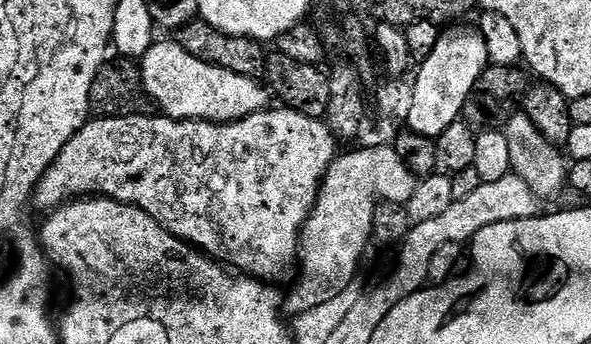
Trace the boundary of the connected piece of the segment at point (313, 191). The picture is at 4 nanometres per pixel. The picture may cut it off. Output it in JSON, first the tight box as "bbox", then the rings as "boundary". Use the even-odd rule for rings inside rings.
{"bbox":[34,106,338,282],"boundary":[[[287,106],[269,107],[263,112],[255,112],[241,120],[232,120],[229,124],[213,124],[210,120],[174,120],[163,114],[145,114],[142,116],[100,116],[89,119],[82,130],[66,142],[62,154],[48,168],[48,173],[40,179],[34,193],[35,203],[41,204],[47,210],[56,210],[77,199],[106,196],[109,200],[121,200],[123,204],[132,204],[142,208],[146,214],[155,218],[162,227],[174,233],[185,242],[191,242],[207,255],[231,266],[237,273],[261,282],[276,282],[284,280],[292,263],[298,260],[298,245],[302,240],[309,216],[316,208],[316,200],[320,197],[321,185],[328,173],[328,168],[338,155],[338,137],[332,133],[323,119],[295,112]]]}

